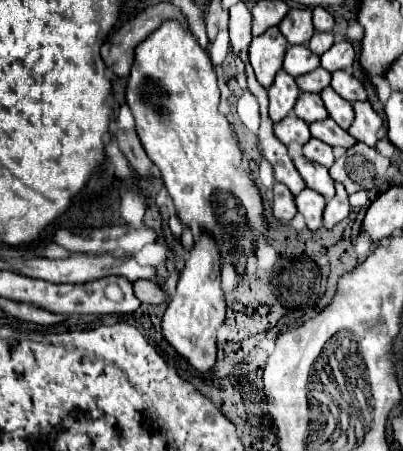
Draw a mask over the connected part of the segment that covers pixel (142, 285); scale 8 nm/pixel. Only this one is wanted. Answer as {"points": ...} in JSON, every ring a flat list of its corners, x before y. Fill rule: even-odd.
{"points":[[137,280,133,282,133,292,135,296,143,302,143,304,153,304,153,306,159,306,165,302,165,296,159,288,157,282,149,282,149,280]]}

